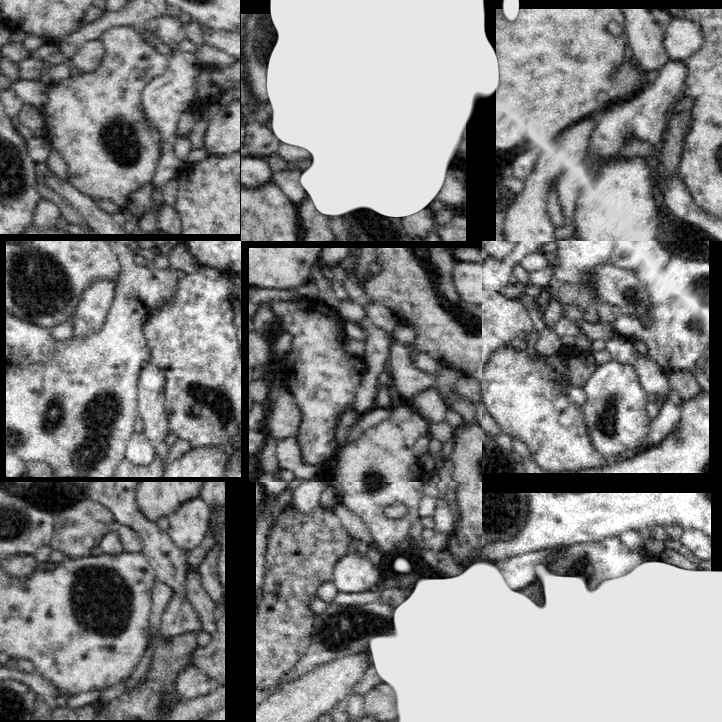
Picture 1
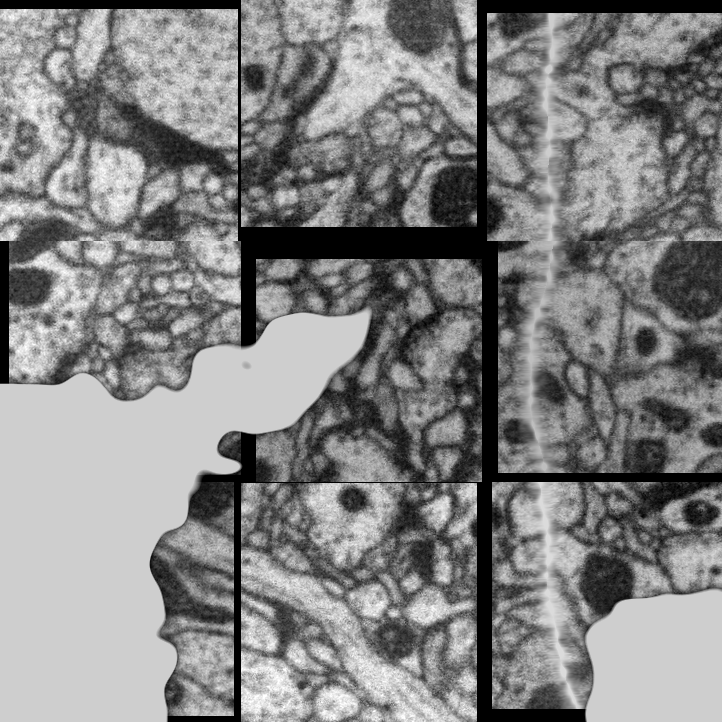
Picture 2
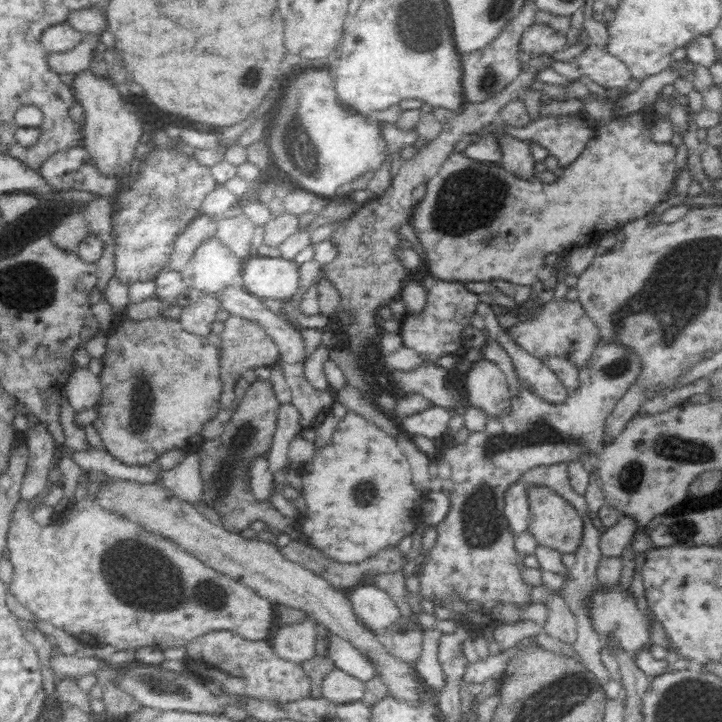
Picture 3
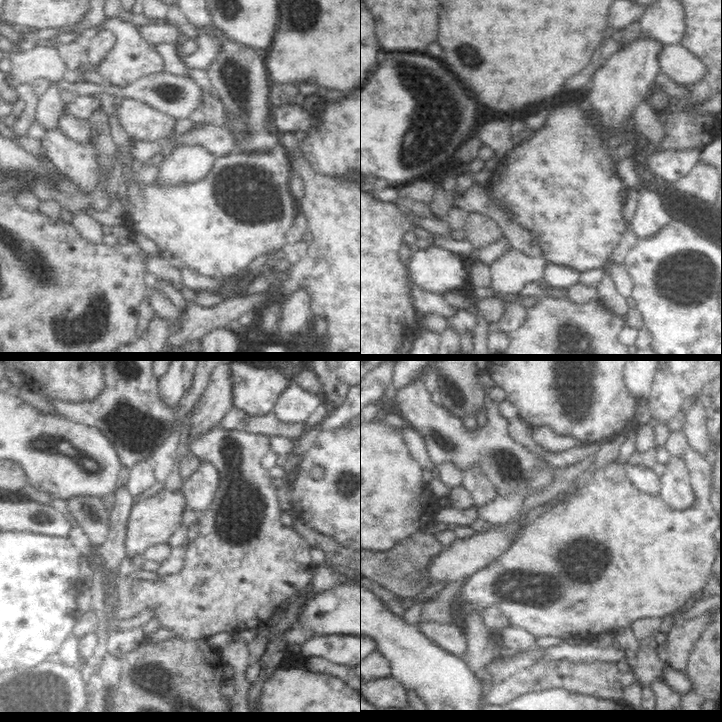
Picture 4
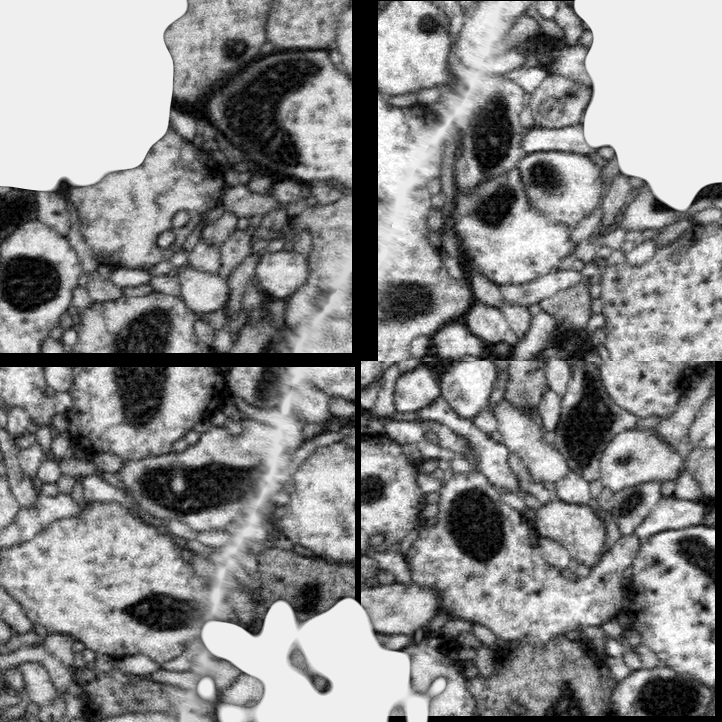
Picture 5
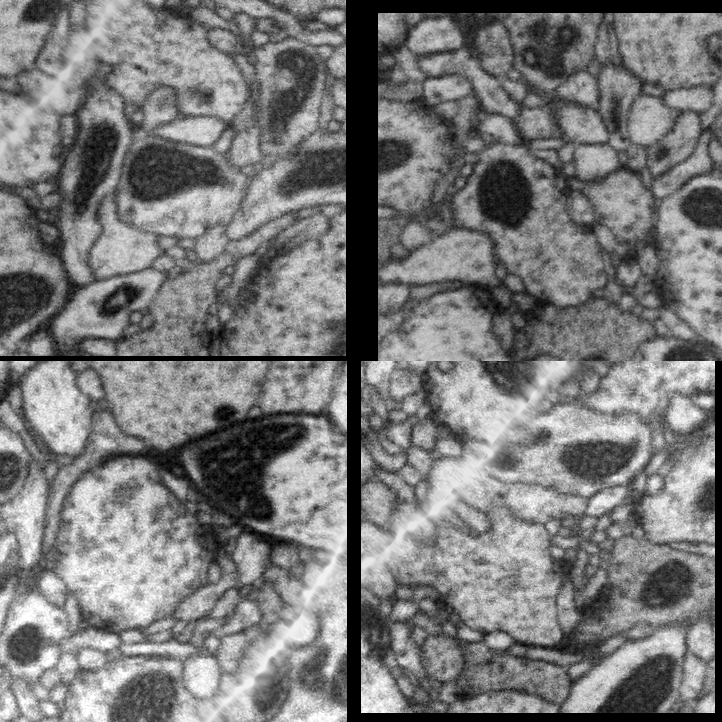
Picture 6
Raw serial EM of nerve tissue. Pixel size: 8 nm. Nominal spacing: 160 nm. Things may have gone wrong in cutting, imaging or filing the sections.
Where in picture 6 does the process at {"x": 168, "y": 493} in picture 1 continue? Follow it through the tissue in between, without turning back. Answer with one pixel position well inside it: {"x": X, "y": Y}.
{"x": 621, "y": 201}

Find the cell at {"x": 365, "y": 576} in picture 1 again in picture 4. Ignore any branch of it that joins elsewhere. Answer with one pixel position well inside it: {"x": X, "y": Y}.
{"x": 451, "y": 691}

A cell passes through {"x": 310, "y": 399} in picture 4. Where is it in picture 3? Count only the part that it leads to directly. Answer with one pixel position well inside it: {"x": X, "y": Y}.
{"x": 432, "y": 423}

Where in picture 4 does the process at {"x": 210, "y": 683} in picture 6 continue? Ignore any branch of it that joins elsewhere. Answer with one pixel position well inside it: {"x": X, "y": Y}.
{"x": 508, "y": 275}

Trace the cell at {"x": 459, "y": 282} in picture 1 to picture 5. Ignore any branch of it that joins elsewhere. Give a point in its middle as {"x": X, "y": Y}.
{"x": 280, "y": 274}

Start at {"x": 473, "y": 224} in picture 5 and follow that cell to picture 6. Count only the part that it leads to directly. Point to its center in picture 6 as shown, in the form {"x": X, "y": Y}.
{"x": 121, "y": 250}

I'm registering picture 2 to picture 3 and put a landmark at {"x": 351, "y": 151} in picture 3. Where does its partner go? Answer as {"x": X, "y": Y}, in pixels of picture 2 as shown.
{"x": 347, "y": 143}

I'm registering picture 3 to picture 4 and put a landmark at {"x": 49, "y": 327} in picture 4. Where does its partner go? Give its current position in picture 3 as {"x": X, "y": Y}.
{"x": 671, "y": 336}

